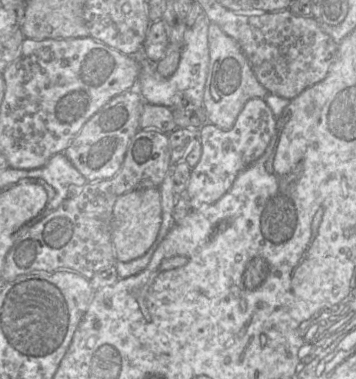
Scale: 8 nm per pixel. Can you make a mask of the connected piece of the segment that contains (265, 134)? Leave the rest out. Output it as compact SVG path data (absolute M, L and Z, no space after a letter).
M262 98L248 100L239 113L230 130L222 130L212 123L206 123L199 129L202 154L198 164L192 168L185 196L192 210L212 205L220 200L232 187L238 175L257 161L265 152L276 130L276 117Z

